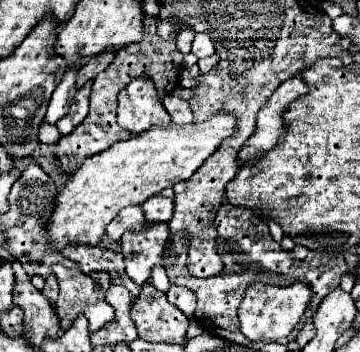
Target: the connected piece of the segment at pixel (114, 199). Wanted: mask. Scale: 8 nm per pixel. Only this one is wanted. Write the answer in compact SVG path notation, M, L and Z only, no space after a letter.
M214 114L214 118L206 118L200 124L180 126L172 122L168 128L150 128L124 142L116 142L106 152L86 160L74 176L66 180L66 186L56 196L56 210L48 222L56 250L62 250L70 242L98 244L106 226L122 208L144 204L164 188L188 180L198 166L214 154L220 142L234 134L234 130L236 118L232 114Z

